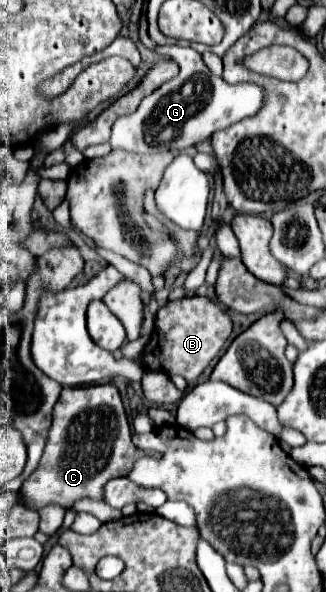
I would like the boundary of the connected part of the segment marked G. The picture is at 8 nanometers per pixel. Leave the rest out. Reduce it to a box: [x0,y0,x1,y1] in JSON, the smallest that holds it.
[110,46,264,154]

